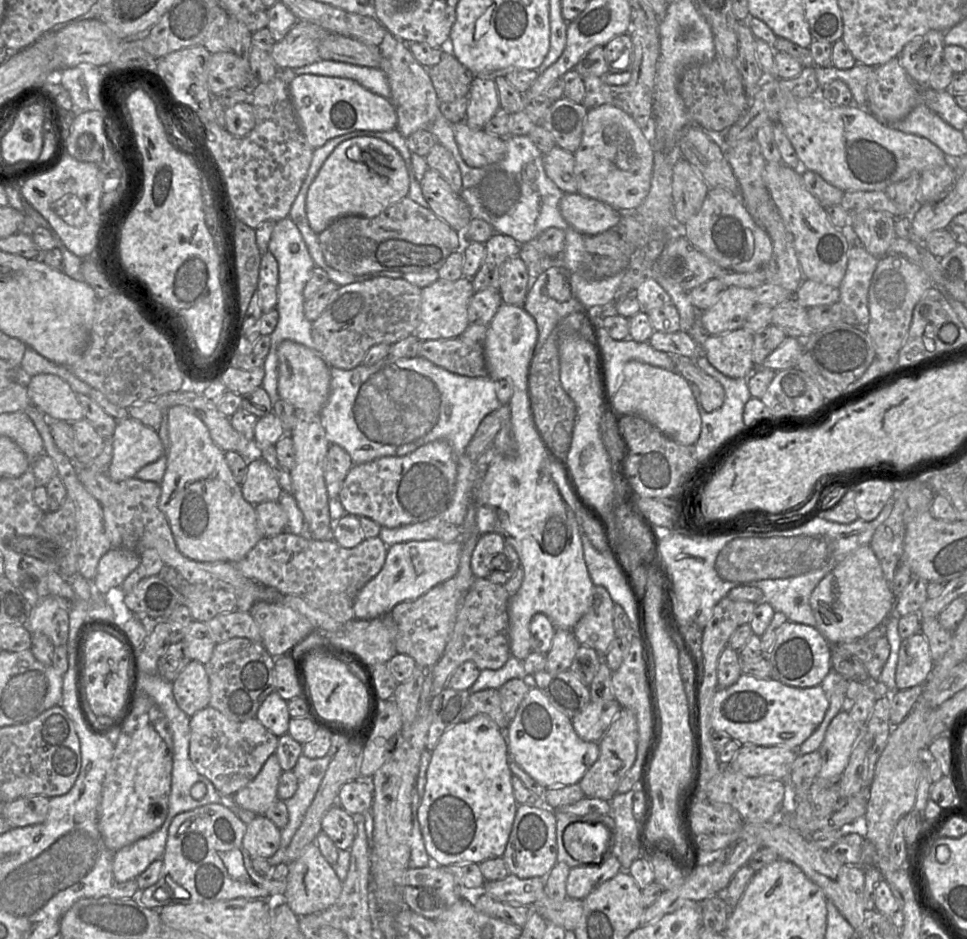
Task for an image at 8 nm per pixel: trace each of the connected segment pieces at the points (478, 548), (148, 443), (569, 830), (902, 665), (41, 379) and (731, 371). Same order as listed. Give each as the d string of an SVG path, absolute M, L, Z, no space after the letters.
M495 532L485 533L479 537L471 556L471 570L475 578L487 578L495 569L507 569L505 542L504 537Z
M131 417L117 420L111 440L112 459L107 474L114 481L135 477L142 467L163 453L157 432Z
M571 823L564 830L563 843L567 853L576 861L603 861L609 849L609 830L601 823Z
M922 633L903 639L896 666L896 688L901 690L923 684L934 664L928 641Z
M38 374L31 377L26 388L31 403L49 420L75 422L84 418L76 393L60 377Z
M741 327L721 335L708 335L702 342L702 353L725 376L748 378L755 370L753 344L754 333Z

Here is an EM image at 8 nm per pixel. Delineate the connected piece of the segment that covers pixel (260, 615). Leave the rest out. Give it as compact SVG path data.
M259 601L249 613L259 626L263 645L273 657L288 655L296 645L317 631L304 615L274 602Z

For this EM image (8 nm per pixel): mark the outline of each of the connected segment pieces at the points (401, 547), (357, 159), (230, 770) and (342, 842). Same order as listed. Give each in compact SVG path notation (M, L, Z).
M436 538L389 546L382 570L355 597L355 619L371 620L385 615L397 604L415 600L438 584L455 577L460 566L461 552L461 540L442 542Z
M376 137L348 139L333 150L308 189L306 213L310 227L319 234L343 216L376 217L408 196L409 187L405 162L393 146Z
M211 706L199 710L190 717L190 731L189 756L194 767L209 779L223 796L233 796L257 776L269 756L275 753L279 738L256 718L233 721Z
M339 805L332 806L321 822L321 832L327 834L339 850L351 848L356 828L356 818Z

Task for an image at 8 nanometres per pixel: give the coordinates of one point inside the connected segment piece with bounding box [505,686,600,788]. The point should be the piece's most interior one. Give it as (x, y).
(541, 739)

